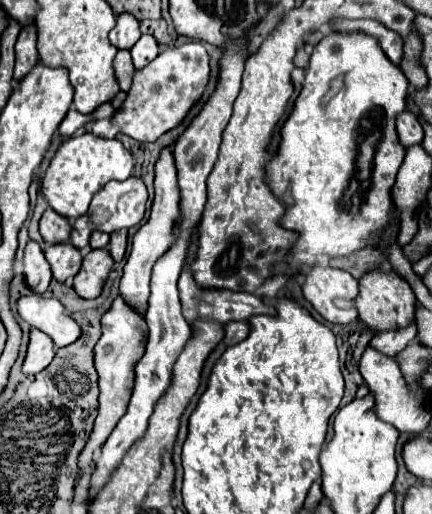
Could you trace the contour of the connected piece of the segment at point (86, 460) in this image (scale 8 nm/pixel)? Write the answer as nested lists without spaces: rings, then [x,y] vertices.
[[[117,296],[113,300],[111,308],[103,314],[101,328],[103,328],[103,334],[93,350],[95,352],[95,368],[99,374],[99,412],[97,412],[93,430],[89,434],[89,440],[77,458],[79,470],[89,468],[93,464],[95,452],[105,444],[105,438],[113,432],[121,414],[125,414],[125,410],[129,406],[131,392],[133,392],[133,372],[135,372],[137,362],[145,354],[145,346],[147,346],[147,338],[149,338],[145,314],[137,312],[123,296]]]

